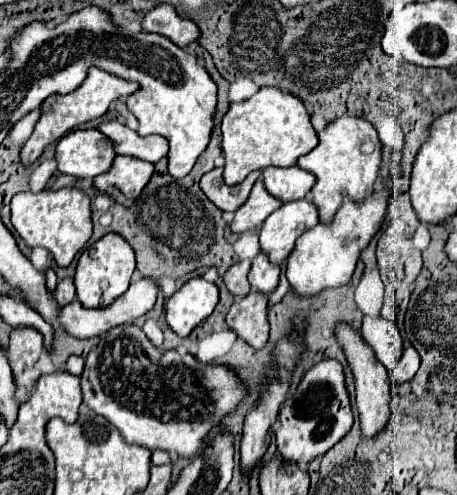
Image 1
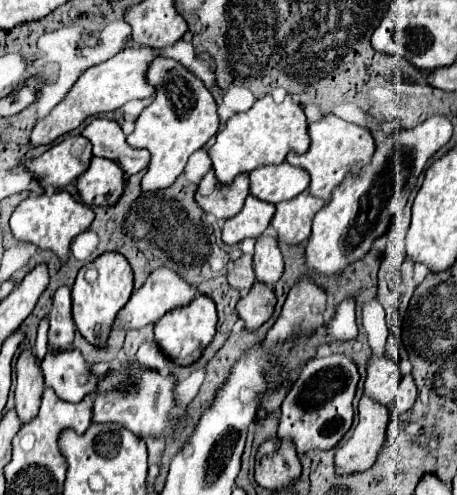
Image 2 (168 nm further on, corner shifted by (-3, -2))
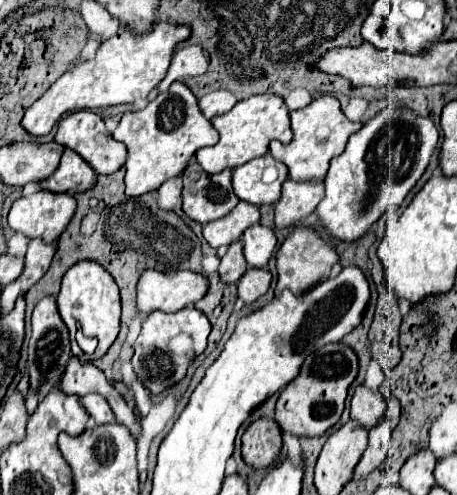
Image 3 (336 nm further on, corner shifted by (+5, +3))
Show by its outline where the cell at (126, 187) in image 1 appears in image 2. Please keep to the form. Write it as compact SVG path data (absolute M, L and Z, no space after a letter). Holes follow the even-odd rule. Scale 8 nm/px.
M92 158L90 166L76 178L76 188L88 206L112 206L124 190L124 174L104 158Z

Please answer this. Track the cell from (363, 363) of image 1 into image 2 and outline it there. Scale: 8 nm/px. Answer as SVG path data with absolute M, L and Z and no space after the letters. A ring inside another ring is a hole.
M360 400L358 406L360 420L352 432L352 436L336 450L334 456L334 472L336 476L350 476L356 472L368 470L382 450L386 442L386 426L388 426L388 408L382 404L372 404L372 400Z

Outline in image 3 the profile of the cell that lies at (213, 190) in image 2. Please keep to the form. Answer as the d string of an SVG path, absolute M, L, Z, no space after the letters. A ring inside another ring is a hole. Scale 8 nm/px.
M190 163L184 169L182 179L182 209L188 217L202 225L228 215L240 201L232 191L232 169L208 175L198 163Z

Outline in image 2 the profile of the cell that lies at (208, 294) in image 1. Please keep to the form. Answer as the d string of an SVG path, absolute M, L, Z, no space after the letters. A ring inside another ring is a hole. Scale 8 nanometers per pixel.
M196 296L196 300L192 304L188 304L188 308L176 308L176 312L168 312L162 320L158 320L154 324L154 340L158 344L158 348L178 366L190 366L194 364L204 348L212 342L214 334L216 334L216 306L212 304L212 300L208 300L208 296Z

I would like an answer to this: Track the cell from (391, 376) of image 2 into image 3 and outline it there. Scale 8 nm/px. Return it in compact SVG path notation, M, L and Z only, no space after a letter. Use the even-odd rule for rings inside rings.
M364 383L356 387L356 391L352 395L350 417L360 421L362 427L366 427L366 429L374 427L380 421L380 417L384 415L384 409L386 409L386 399L380 389L370 389Z

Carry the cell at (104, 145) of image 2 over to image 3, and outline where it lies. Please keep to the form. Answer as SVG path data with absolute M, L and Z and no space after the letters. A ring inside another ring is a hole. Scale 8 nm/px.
M76 111L76 113L66 115L58 125L58 133L56 133L54 141L74 149L82 159L86 159L94 167L96 173L102 173L102 175L112 175L118 169L122 169L124 159L128 157L128 149L120 141L112 139L102 117L92 113L92 111Z

